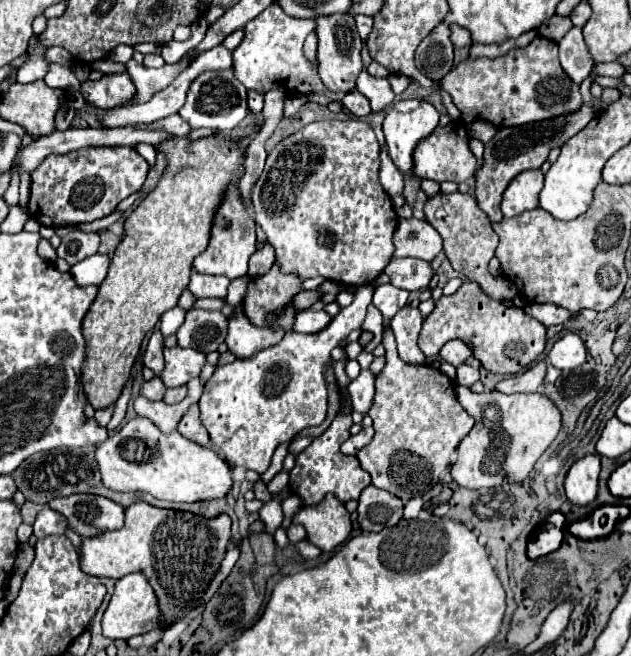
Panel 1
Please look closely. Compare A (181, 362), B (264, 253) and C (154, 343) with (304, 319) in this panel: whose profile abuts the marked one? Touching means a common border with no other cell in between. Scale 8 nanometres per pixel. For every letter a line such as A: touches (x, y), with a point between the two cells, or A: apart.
A: apart
B: apart
C: apart

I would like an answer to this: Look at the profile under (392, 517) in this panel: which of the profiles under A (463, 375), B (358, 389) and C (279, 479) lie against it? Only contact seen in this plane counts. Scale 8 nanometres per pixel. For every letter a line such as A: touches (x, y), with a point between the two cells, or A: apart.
A: apart
B: apart
C: apart

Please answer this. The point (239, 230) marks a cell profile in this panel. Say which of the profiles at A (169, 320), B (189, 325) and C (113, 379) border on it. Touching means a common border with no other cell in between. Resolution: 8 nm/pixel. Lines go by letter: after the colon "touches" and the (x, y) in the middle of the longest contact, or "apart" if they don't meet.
A: apart
B: apart
C: touches (212, 226)

